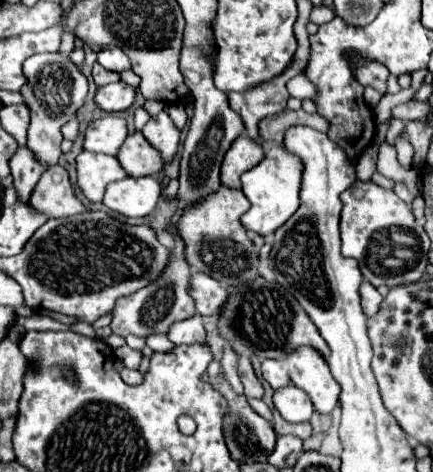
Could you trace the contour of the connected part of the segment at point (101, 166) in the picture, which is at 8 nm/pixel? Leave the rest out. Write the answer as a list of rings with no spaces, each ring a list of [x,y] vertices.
[[[83,151],[77,157],[77,183],[83,189],[85,197],[93,203],[101,203],[105,187],[113,181],[125,179],[127,171],[111,155]]]

